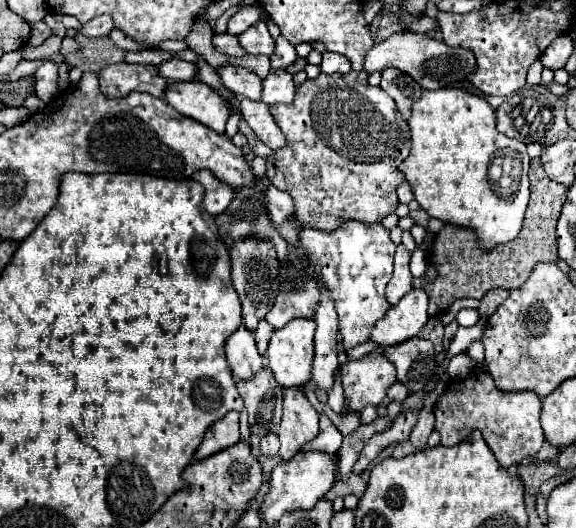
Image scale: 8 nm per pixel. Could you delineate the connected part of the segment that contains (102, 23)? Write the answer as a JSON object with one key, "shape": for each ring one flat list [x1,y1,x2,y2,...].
{"shape":[[98,16,98,18,92,18,90,22,82,24,82,26,76,30,76,34,90,36,90,38,94,38,94,36,108,36,108,32,110,32,112,28,114,28,112,18,108,18,108,16]]}

